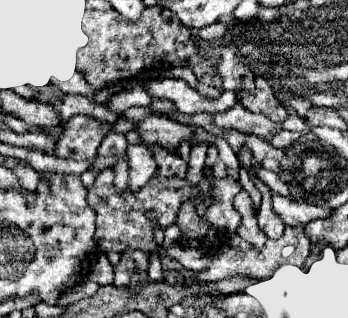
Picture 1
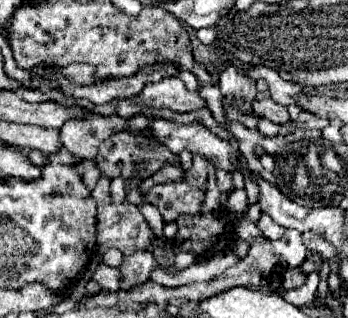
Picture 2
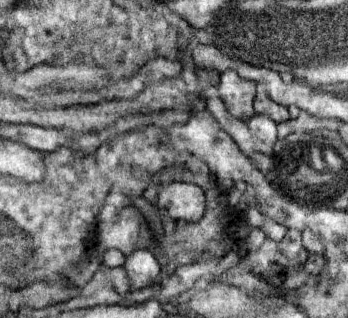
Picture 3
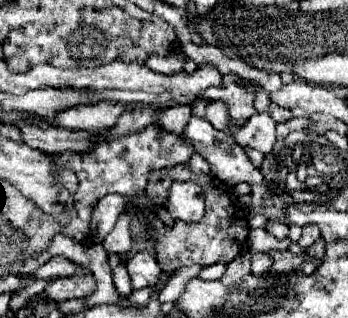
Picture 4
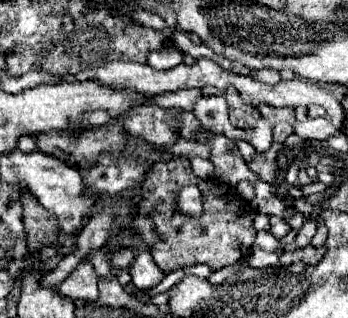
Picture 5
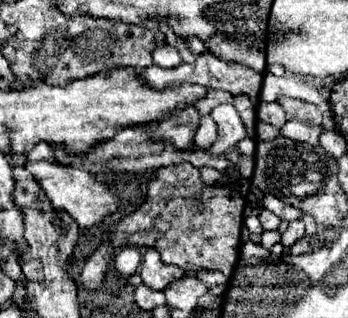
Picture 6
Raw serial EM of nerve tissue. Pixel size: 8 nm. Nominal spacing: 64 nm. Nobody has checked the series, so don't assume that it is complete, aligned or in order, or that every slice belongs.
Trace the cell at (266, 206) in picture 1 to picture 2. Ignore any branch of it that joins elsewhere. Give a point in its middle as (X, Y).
(266, 225)

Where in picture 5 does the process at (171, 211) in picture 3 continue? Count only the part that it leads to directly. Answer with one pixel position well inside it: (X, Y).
(189, 202)

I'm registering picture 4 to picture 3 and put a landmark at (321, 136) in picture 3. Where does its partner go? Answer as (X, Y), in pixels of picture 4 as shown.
(321, 136)

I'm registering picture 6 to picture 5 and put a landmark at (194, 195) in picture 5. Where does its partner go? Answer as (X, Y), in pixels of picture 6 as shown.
(201, 197)

